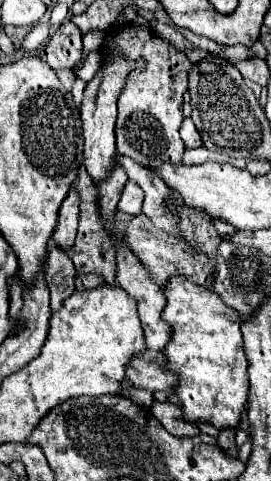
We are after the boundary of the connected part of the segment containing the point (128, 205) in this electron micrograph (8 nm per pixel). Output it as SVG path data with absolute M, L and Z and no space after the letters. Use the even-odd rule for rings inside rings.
M127 182L117 208L127 214L141 214L141 206L143 206L143 190L139 190L135 182Z

